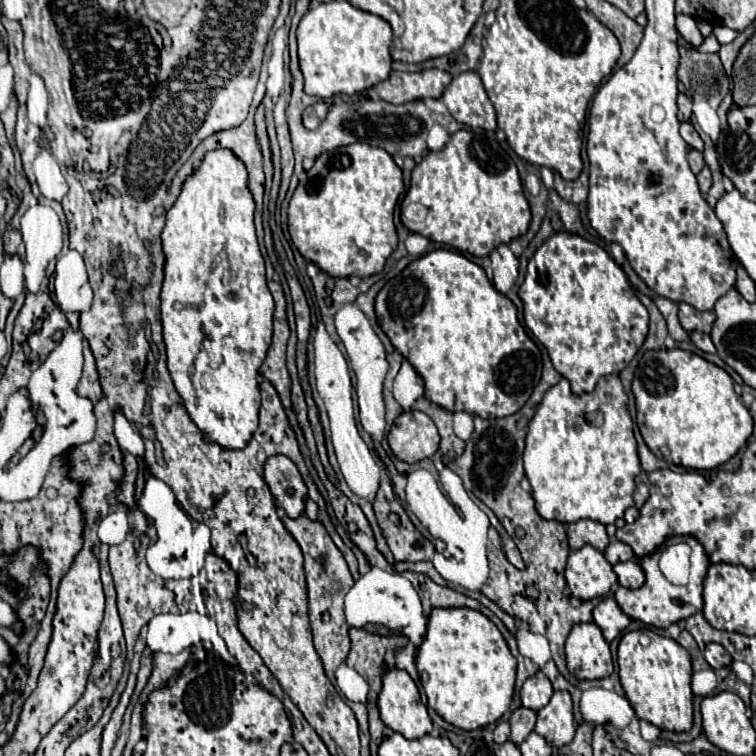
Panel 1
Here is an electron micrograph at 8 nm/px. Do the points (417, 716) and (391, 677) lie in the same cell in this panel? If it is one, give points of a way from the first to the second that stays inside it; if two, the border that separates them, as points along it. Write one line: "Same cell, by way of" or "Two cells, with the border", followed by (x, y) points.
Same cell, by way of (405, 698)

